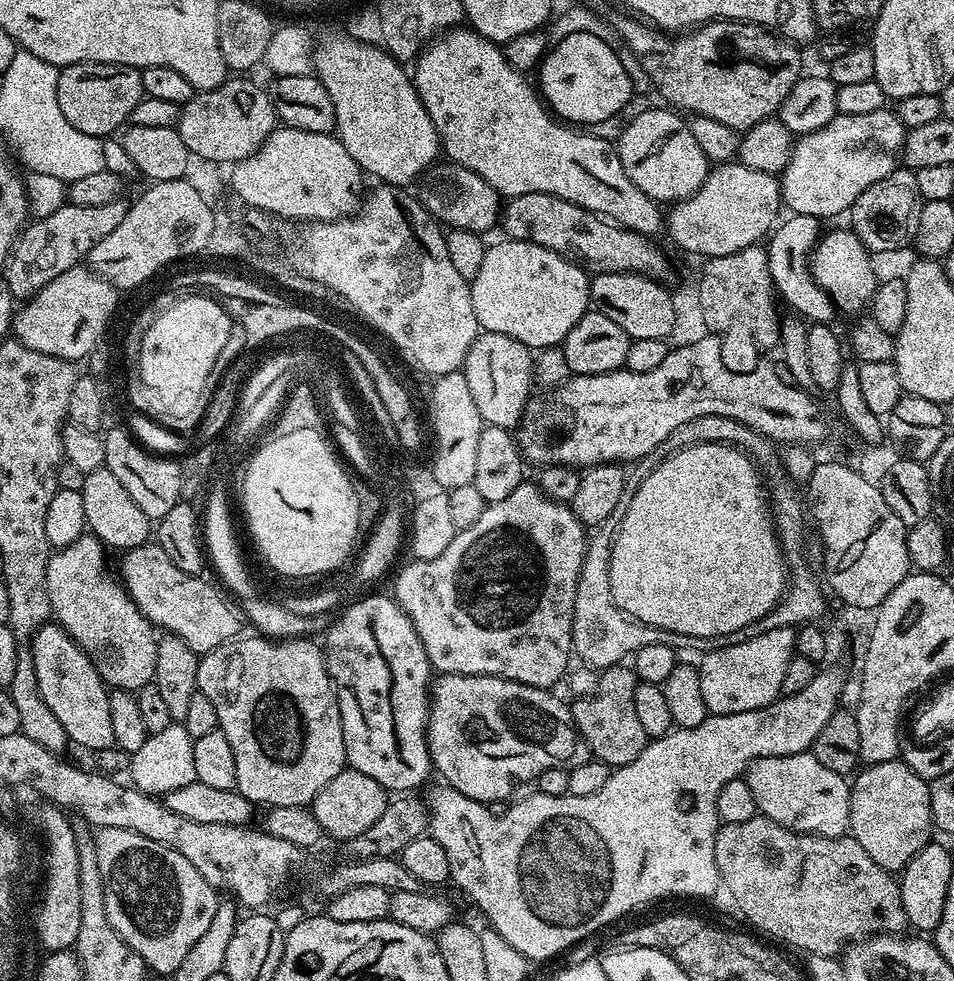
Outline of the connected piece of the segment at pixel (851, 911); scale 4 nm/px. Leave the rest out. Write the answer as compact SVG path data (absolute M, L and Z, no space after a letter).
M757 814L746 822L737 824L724 824L716 831L716 841L714 842L714 858L720 871L721 885L732 895L732 900L736 903L736 908L753 924L756 928L761 928L765 932L765 937L773 936L776 940L785 940L788 944L793 944L796 948L801 948L809 957L816 955L839 957L849 944L865 939L870 936L886 936L889 934L900 934L909 927L908 919L904 916L904 907L900 897L900 881L891 872L887 872L858 842L853 840L851 835L845 834L835 838L825 836L808 836L804 832L791 832L786 826L774 822L770 818Z

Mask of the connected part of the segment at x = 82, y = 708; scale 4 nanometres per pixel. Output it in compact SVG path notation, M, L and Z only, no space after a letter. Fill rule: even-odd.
M49 622L36 631L32 653L42 702L46 702L58 722L62 722L62 730L66 730L69 741L92 752L112 748L114 729L110 723L109 689L85 652L70 639L64 628Z

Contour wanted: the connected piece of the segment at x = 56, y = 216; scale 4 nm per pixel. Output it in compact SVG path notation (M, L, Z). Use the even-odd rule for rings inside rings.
M123 199L106 202L106 206L78 206L66 202L58 210L54 210L54 214L41 220L33 219L17 236L8 261L2 266L2 282L10 290L13 301L28 301L34 294L38 294L38 290L54 282L58 274L66 274L66 270L77 267L95 244L102 242L102 238L106 238L106 234L113 232L116 227L122 226L122 218L126 218L127 213L128 204Z

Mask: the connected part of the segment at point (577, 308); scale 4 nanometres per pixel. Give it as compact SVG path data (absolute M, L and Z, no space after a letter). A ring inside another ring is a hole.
M501 240L501 244L493 243L488 247L481 269L470 281L474 314L481 329L506 334L533 350L563 345L566 334L570 334L570 330L578 326L578 320L590 311L592 285L589 273L577 261L567 260L554 250L546 250L528 240Z

